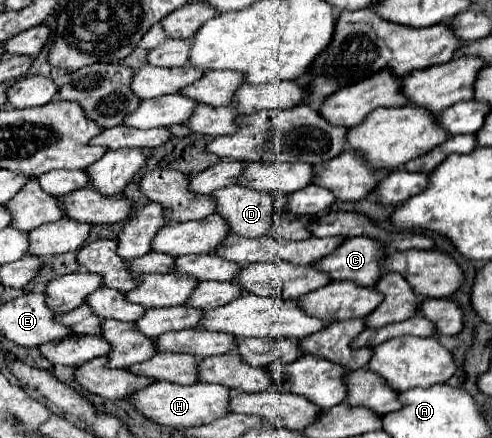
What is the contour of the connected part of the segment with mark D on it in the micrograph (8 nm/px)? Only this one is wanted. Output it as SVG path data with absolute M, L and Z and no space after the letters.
M229 185L213 191L215 213L227 221L229 233L241 237L261 237L273 225L275 193L261 193L241 185Z

